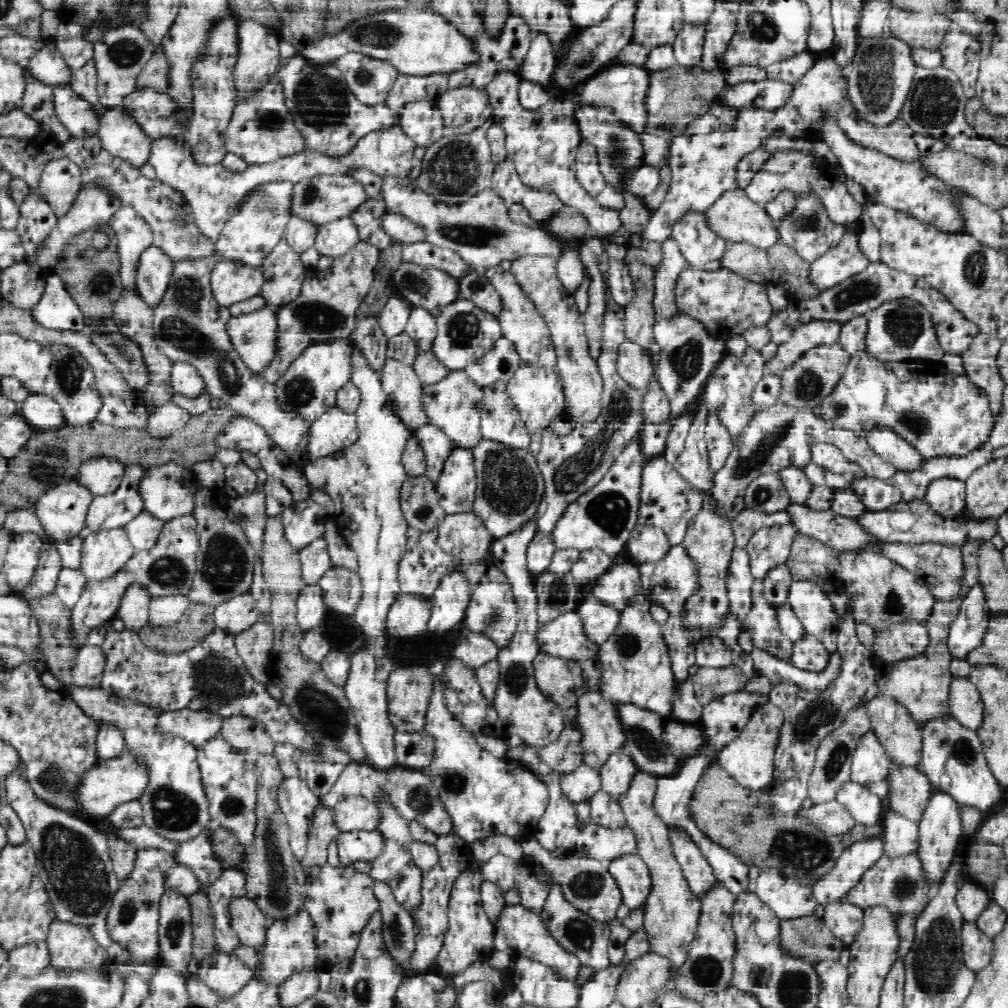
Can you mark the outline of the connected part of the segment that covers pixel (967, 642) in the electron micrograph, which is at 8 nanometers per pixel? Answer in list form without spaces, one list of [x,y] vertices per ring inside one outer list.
[[[979,585],[974,586],[964,598],[958,616],[950,625],[948,646],[952,656],[964,657],[980,644],[991,614],[982,589]]]

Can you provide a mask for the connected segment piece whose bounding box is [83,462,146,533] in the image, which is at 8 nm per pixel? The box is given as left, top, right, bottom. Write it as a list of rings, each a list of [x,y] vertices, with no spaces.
[[[134,462],[125,464],[125,472],[118,490],[108,494],[93,495],[87,508],[83,528],[92,532],[122,529],[143,510],[143,500],[137,491],[139,478],[146,468]]]

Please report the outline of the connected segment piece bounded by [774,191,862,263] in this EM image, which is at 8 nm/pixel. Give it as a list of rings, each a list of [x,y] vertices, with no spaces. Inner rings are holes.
[[[814,191],[795,193],[794,204],[774,221],[778,242],[791,246],[800,258],[809,263],[818,260],[828,250],[838,248],[850,236],[858,239],[862,231],[859,218],[846,224],[834,222],[825,202]]]

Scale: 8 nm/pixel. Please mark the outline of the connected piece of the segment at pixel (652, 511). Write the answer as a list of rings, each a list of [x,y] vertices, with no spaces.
[[[667,456],[645,463],[641,474],[641,493],[639,494],[639,517],[637,524],[655,526],[666,535],[671,546],[680,545],[689,522],[692,521],[694,517],[697,517],[698,512],[704,508],[705,494],[706,492],[704,490],[698,490],[698,488],[694,490],[694,488],[690,488],[686,482],[672,470],[670,460]]]

